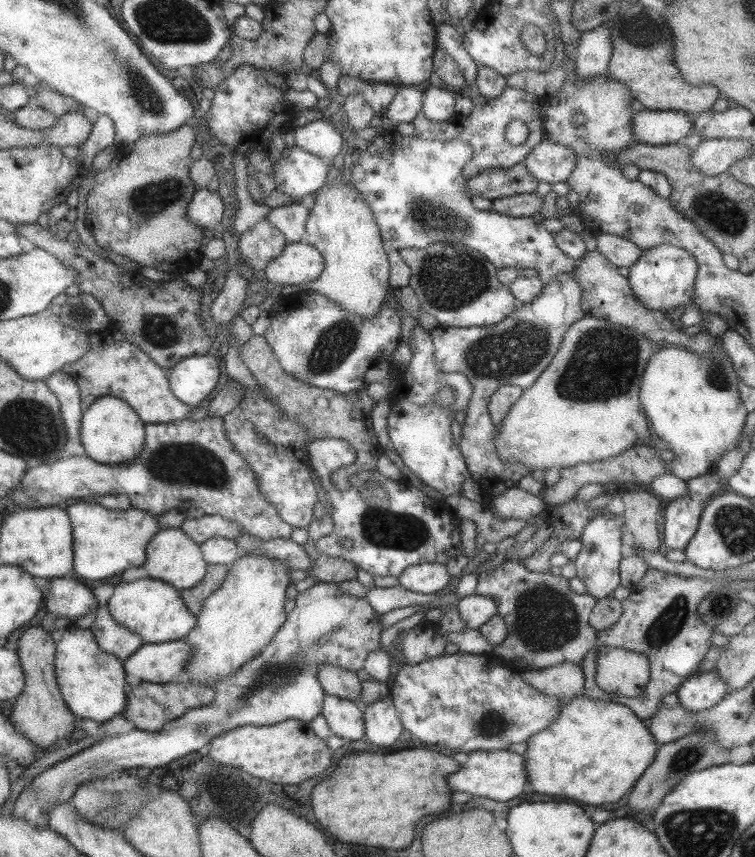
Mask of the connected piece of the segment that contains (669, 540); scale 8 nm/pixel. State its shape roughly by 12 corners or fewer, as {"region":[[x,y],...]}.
{"region":[[715,470],[689,478],[667,501],[663,548],[683,550],[719,488]]}

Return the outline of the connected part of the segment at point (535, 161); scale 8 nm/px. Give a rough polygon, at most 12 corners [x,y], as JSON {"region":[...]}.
{"region":[[543,139],[523,164],[539,182],[566,183],[569,148]]}

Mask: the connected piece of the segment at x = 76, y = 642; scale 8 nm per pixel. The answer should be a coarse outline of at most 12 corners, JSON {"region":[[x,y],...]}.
{"region":[[93,633],[54,636],[54,671],[73,715],[111,720],[127,704],[121,662]]}

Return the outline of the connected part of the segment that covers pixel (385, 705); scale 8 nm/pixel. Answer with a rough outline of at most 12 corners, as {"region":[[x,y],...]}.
{"region":[[389,696],[363,708],[364,743],[393,744],[403,732]]}

